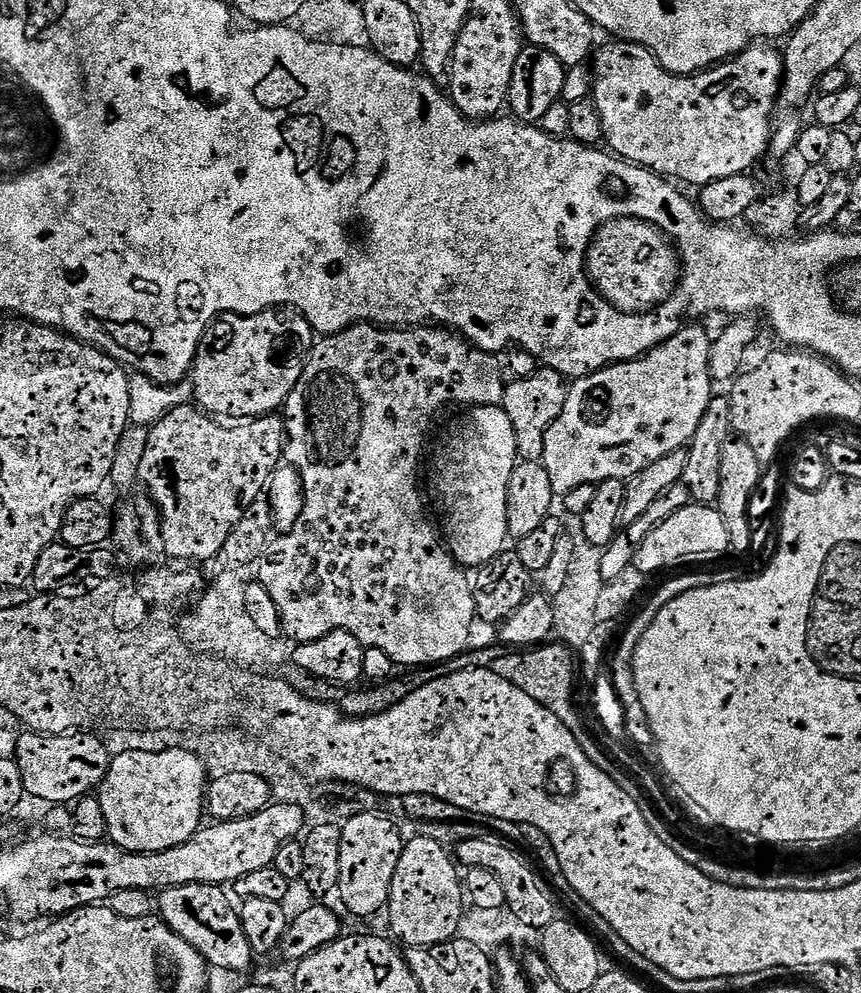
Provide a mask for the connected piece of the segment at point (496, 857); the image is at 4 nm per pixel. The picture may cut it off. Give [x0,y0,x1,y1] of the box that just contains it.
[454,838,558,930]

